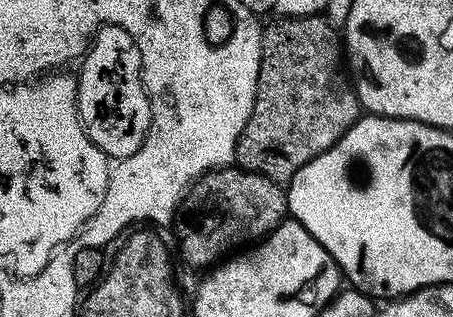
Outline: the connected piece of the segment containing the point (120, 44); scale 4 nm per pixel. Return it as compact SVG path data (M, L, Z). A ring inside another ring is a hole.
M100 22L86 38L86 45L75 61L79 63L78 111L85 131L100 154L113 161L129 159L143 145L152 121L136 40L123 25Z

